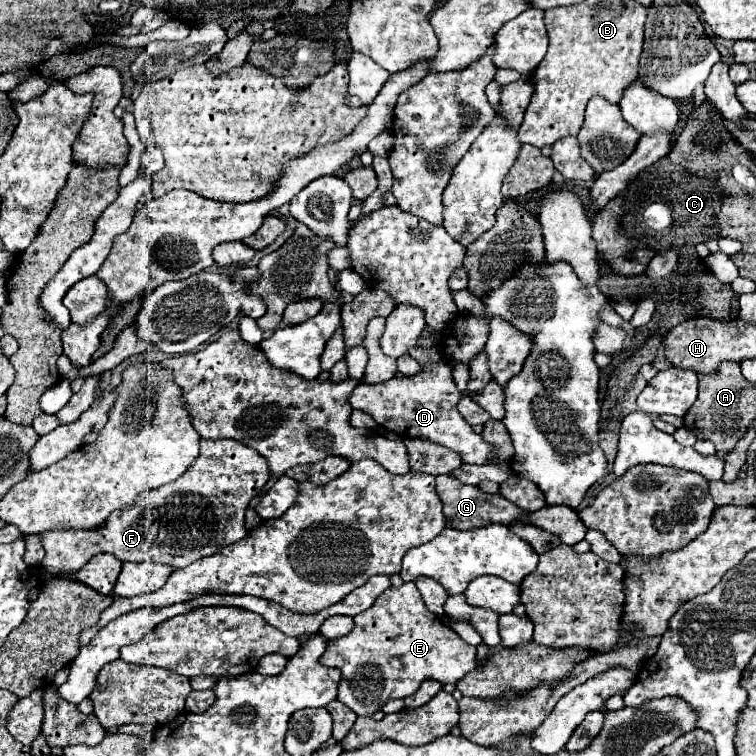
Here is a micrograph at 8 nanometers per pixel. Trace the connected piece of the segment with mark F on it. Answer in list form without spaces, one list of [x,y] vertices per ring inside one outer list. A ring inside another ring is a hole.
[[[201,440],[201,454],[183,476],[157,490],[147,490],[135,504],[115,510],[97,530],[40,533],[45,550],[42,567],[53,576],[73,574],[93,556],[109,552],[121,562],[151,560],[185,568],[247,536],[245,510],[269,478],[267,461],[257,450],[235,440]]]

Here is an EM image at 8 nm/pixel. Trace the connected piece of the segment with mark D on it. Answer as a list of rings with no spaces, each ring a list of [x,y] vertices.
[[[441,362],[437,366],[421,368],[421,372],[415,376],[391,378],[389,382],[373,386],[359,384],[349,396],[349,404],[357,410],[367,412],[383,430],[395,432],[399,438],[431,440],[457,452],[465,464],[495,464],[509,470],[507,460],[495,458],[495,446],[485,442],[483,436],[477,434],[473,426],[465,422],[465,418],[461,418],[457,410],[461,396],[463,394],[457,390],[451,376],[451,366],[447,362]]]

